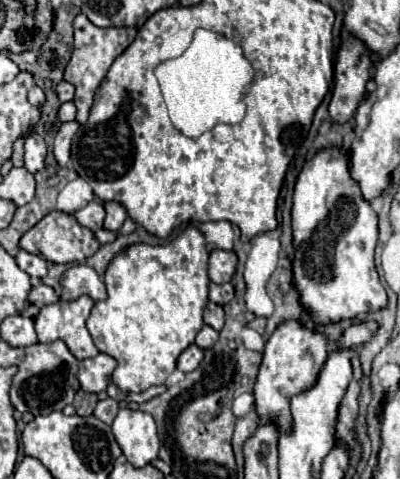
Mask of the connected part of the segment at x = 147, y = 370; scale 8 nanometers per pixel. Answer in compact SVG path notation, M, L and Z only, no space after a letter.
M187 227L177 239L173 239L173 241L167 243L167 245L157 245L157 247L143 245L143 243L131 245L131 247L127 247L127 249L123 251L123 255L117 255L117 257L111 261L111 265L109 265L109 269L107 269L107 273L105 273L107 299L95 303L95 307L91 309L91 315L89 315L89 319L87 319L87 329L89 329L89 333L91 333L91 337L93 337L95 345L97 345L97 349L99 349L101 353L111 355L111 357L117 361L117 367L115 367L115 371L113 371L111 381L113 381L121 391L125 391L125 393L141 393L141 391L145 391L145 389L149 389L149 387L153 387L153 385L163 385L165 379L175 371L175 367L177 367L177 357L181 355L181 351L187 349L187 347L195 341L195 335L197 335L199 329L203 327L203 309L205 309L205 305L207 305L207 287L209 287L207 257L209 257L209 253L207 253L207 249L205 249L205 237L203 237L203 233L201 233L199 229L195 229L195 227Z

